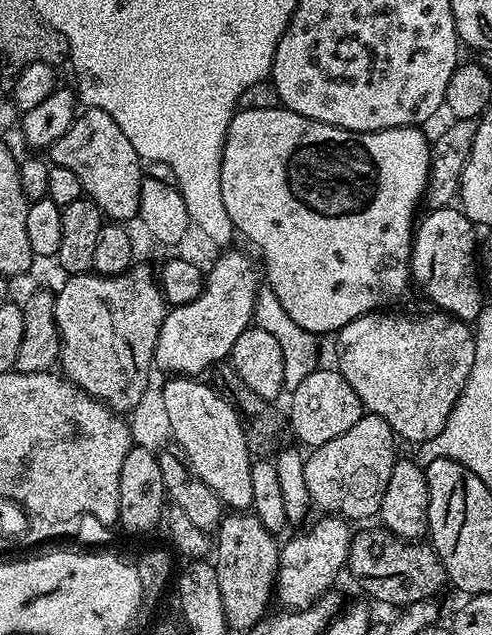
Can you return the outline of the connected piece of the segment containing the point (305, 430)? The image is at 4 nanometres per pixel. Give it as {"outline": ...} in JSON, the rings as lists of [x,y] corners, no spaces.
{"outline":[[[318,367],[295,387],[295,391],[288,398],[289,413],[287,409],[287,425],[293,433],[302,441],[302,446],[309,445],[310,450],[317,449],[323,443],[331,443],[338,435],[343,435],[359,423],[363,415],[363,406],[359,395],[355,395],[355,387],[343,379],[343,375],[336,368],[324,369]]]}

